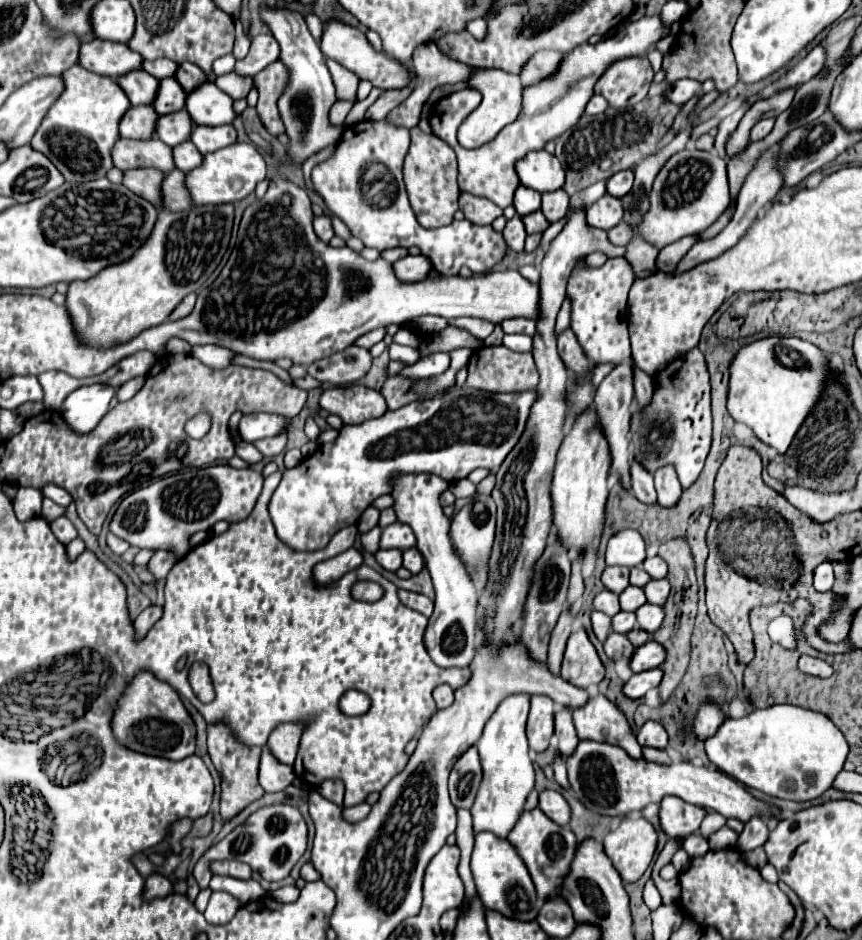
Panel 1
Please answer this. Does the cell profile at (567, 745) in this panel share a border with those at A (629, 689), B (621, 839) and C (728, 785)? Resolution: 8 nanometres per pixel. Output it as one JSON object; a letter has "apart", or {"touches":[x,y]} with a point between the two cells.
{"A":"apart","B":"apart","C":{"touches":[574,750]}}

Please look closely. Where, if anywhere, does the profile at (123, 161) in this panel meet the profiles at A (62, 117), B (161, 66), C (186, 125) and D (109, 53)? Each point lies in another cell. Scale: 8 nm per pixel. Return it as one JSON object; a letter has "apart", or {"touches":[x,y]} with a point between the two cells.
{"A":{"touches":[110,151]},"B":"apart","C":{"touches":[163,141]},"D":"apart"}

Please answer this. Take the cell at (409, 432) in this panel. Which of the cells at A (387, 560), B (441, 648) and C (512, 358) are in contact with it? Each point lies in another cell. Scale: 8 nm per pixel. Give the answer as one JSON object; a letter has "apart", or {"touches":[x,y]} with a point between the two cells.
{"A":"apart","B":{"touches":[415,474]},"C":{"touches":[498,391]}}

